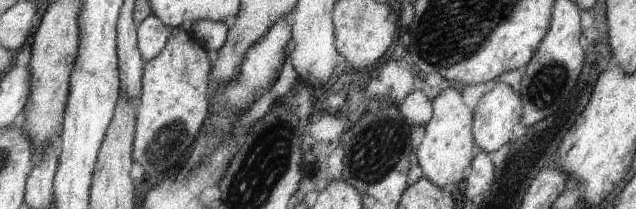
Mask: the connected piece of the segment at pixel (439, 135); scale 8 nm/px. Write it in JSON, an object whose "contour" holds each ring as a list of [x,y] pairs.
{"contour":[[[448,85],[432,101],[432,117],[425,126],[425,136],[417,148],[418,163],[423,169],[425,178],[436,185],[454,185],[455,182],[463,182],[469,173],[473,158],[473,146],[475,141],[471,134],[471,120],[474,120],[473,112],[465,104],[459,85]]]}

